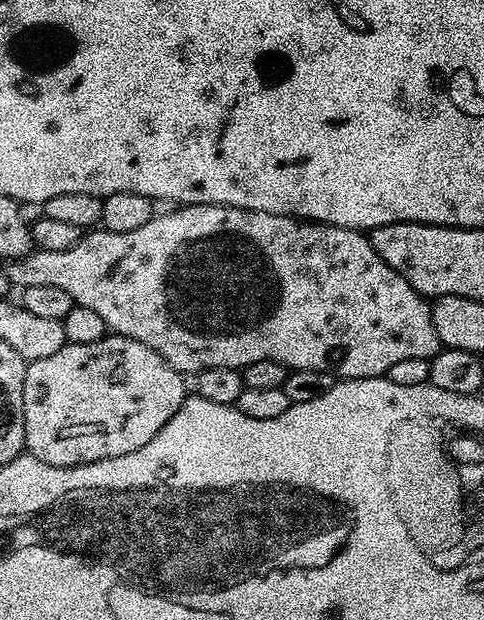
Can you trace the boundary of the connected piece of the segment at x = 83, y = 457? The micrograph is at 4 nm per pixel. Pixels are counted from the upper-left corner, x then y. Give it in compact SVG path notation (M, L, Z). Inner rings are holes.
M107 335L96 343L76 343L75 345L68 343L64 347L60 347L60 351L56 351L56 355L48 355L48 359L36 359L26 366L26 374L24 375L25 452L29 456L56 467L87 465L88 463L96 463L100 459L112 459L116 455L128 455L128 451L136 451L140 447L144 447L144 443L148 443L152 439L152 435L156 435L156 431L160 431L160 427L164 427L164 423L168 423L168 419L172 419L172 415L176 415L176 411L188 396L188 390L182 381L185 381L183 374L173 369L159 353L152 351L152 347L144 347L144 343L131 337Z

